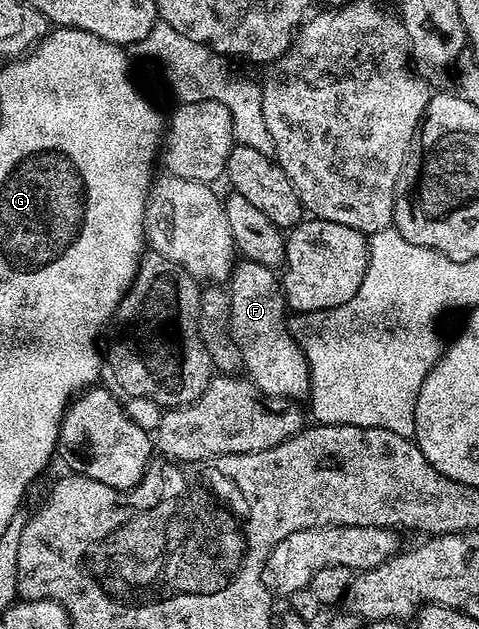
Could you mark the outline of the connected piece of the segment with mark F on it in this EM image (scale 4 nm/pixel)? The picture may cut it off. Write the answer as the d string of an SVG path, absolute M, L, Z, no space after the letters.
M240 259L231 271L229 291L231 293L231 333L233 342L237 342L241 350L246 379L254 382L266 396L302 401L302 396L304 399L310 393L311 375L305 354L299 349L299 343L291 337L291 332L287 328L289 309L276 269L261 266L261 262Z

